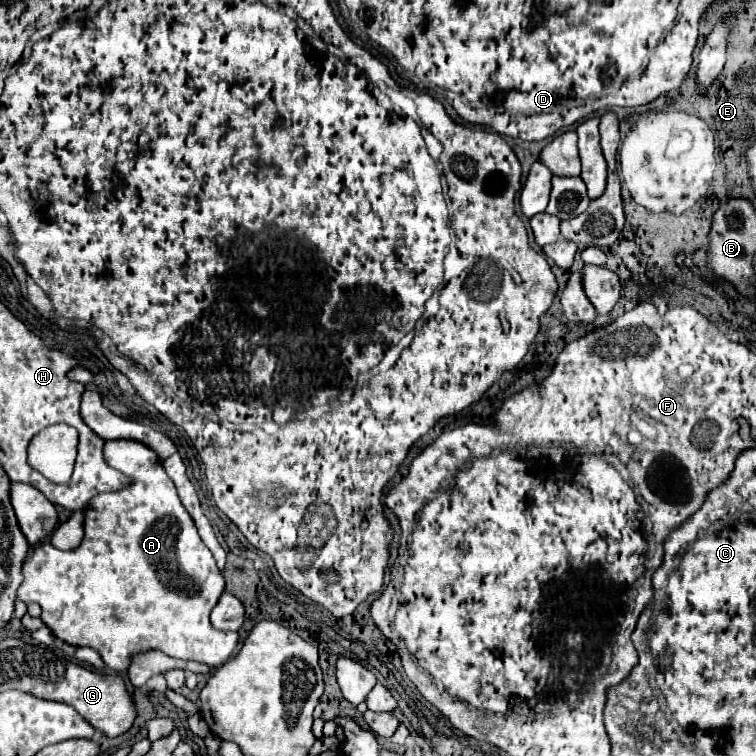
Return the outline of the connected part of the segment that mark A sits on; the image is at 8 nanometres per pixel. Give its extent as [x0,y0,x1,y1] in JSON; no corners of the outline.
[18,439,238,673]

